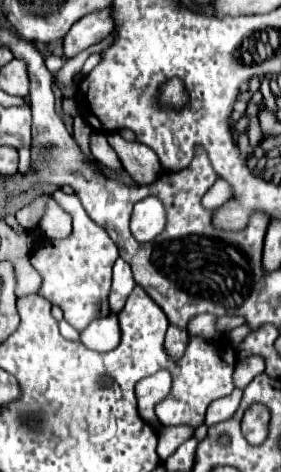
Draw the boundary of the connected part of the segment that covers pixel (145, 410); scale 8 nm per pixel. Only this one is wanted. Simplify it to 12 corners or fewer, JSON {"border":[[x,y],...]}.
{"border":[[160,371],[136,385],[140,417],[162,427],[154,405],[170,391],[170,373]]}

